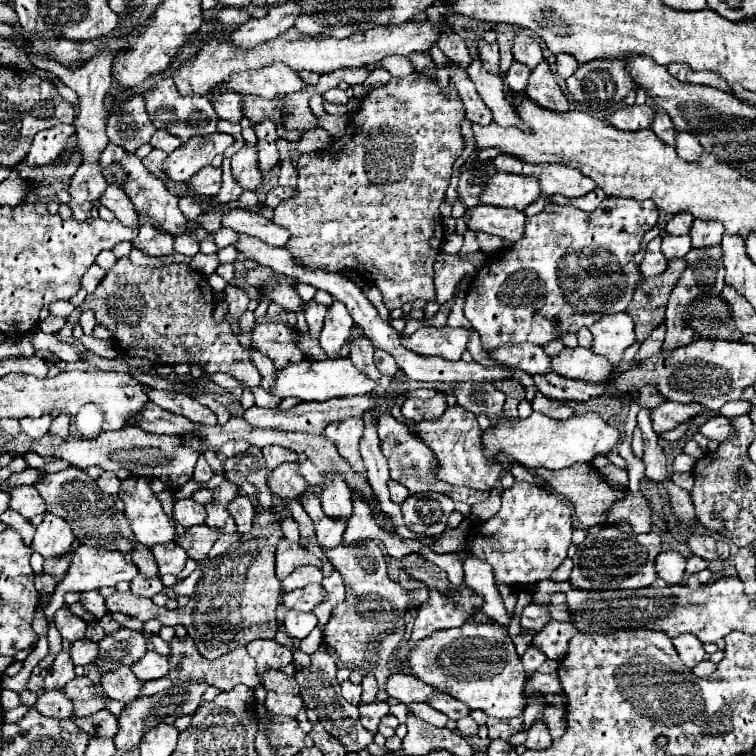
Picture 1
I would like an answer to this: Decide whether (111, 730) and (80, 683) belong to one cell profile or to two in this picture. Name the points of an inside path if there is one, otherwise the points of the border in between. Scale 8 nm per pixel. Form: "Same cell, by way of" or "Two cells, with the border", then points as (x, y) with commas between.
Two cells, with the border (72, 717), (89, 717), (91, 716), (91, 714), (95, 714), (95, 712), (98, 712), (99, 710), (106, 709)

